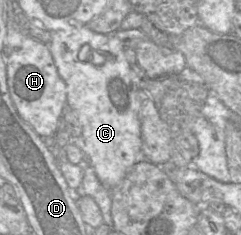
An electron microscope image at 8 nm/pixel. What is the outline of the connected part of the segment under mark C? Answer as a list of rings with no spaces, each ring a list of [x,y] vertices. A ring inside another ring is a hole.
[[[72,20],[72,26],[80,27],[70,31],[51,32],[52,38],[49,50],[60,77],[66,84],[67,108],[77,115],[81,127],[82,137],[86,145],[87,159],[94,169],[100,182],[108,189],[114,188],[125,177],[126,173],[139,161],[147,160],[142,154],[141,122],[139,118],[139,86],[138,79],[126,58],[123,43],[114,34],[96,33]],[[83,46],[88,46],[94,55],[109,54],[102,64],[90,60],[80,61],[79,52]]]

